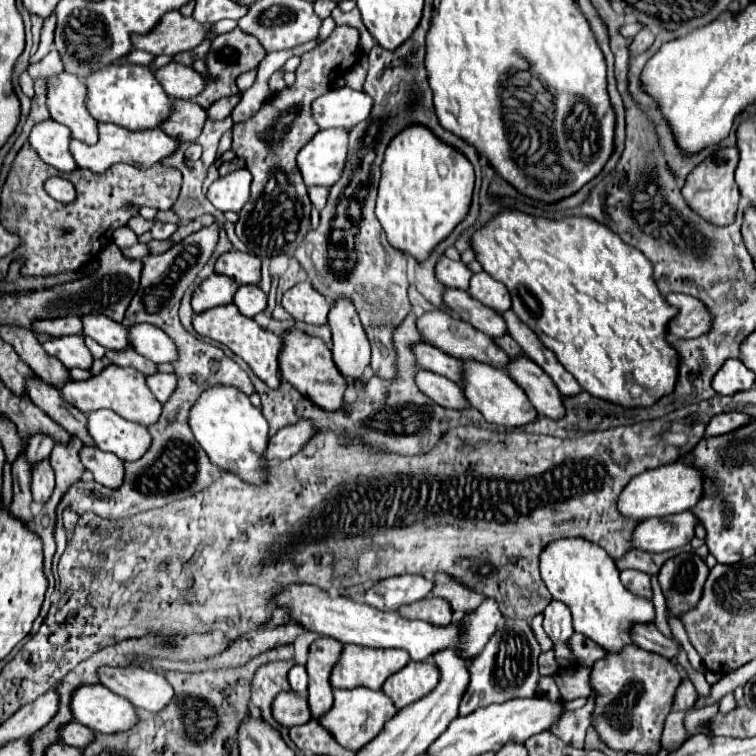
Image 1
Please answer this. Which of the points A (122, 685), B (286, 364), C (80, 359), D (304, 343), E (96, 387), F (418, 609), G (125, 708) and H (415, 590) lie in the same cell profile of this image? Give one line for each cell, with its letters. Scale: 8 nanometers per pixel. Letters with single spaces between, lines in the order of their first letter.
A
B D
C
E
F
G
H

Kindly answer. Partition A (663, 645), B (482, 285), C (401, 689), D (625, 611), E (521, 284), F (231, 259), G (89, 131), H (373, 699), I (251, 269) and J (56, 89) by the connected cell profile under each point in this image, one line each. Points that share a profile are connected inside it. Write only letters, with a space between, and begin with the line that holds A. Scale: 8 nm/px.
A
B
C
D
E
F I
G J
H

